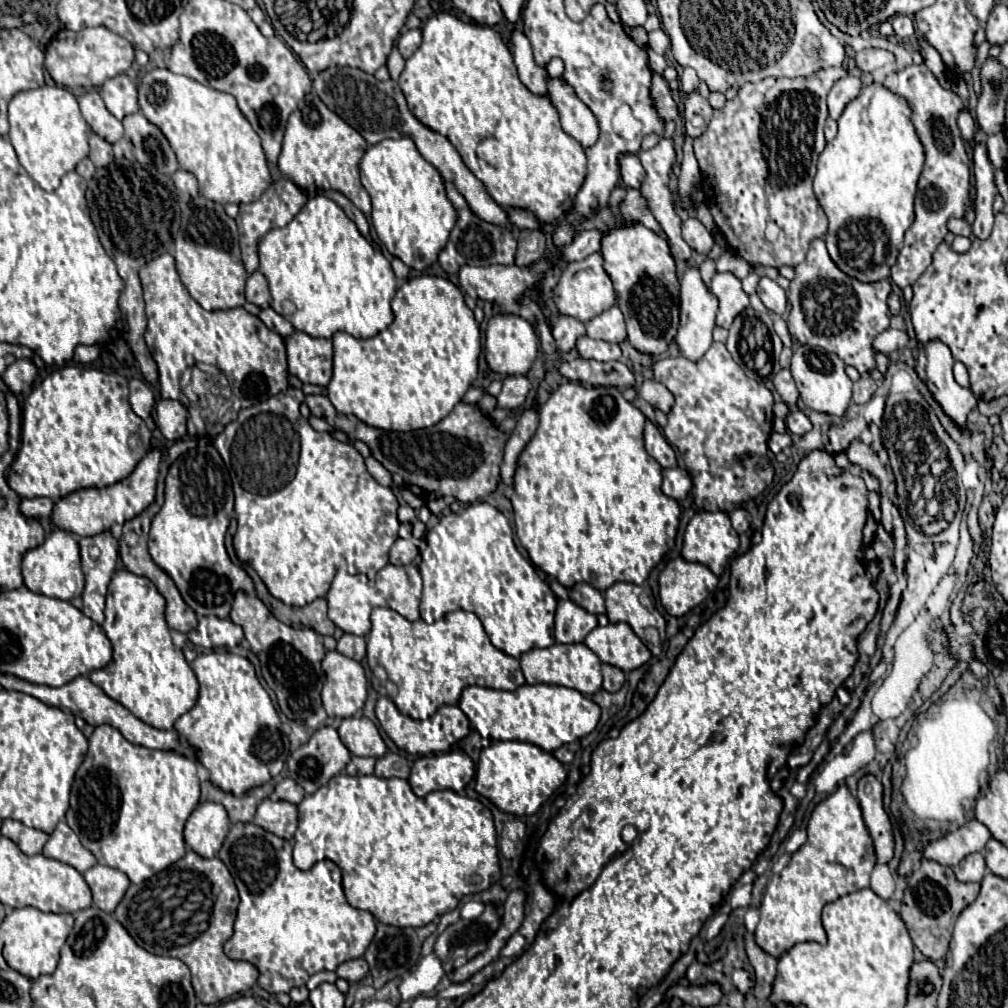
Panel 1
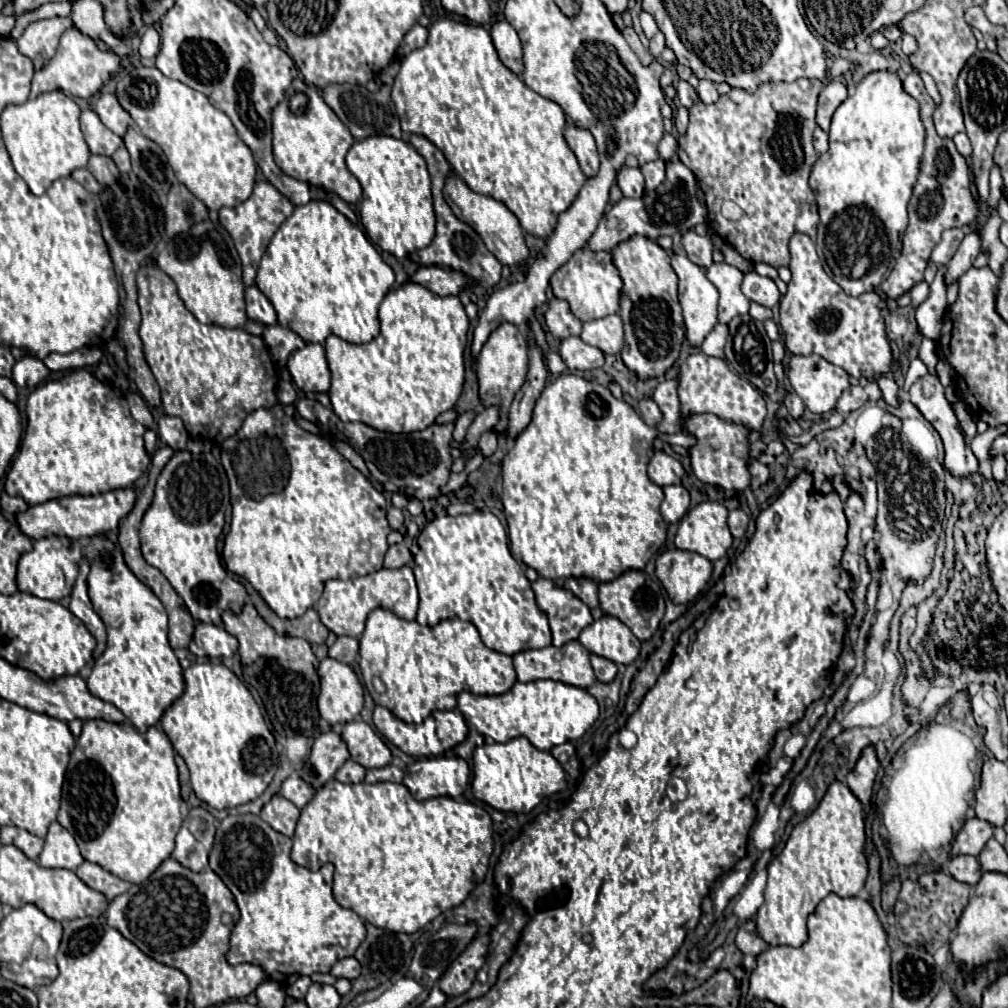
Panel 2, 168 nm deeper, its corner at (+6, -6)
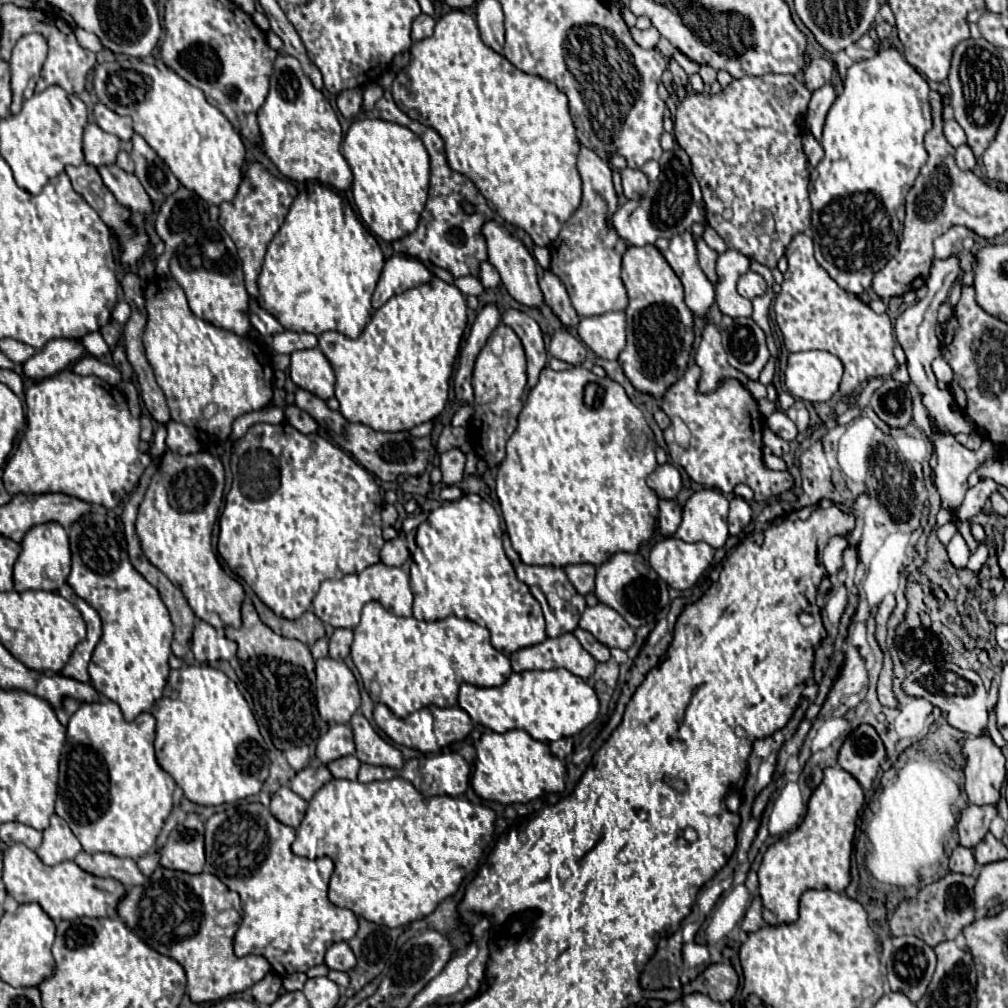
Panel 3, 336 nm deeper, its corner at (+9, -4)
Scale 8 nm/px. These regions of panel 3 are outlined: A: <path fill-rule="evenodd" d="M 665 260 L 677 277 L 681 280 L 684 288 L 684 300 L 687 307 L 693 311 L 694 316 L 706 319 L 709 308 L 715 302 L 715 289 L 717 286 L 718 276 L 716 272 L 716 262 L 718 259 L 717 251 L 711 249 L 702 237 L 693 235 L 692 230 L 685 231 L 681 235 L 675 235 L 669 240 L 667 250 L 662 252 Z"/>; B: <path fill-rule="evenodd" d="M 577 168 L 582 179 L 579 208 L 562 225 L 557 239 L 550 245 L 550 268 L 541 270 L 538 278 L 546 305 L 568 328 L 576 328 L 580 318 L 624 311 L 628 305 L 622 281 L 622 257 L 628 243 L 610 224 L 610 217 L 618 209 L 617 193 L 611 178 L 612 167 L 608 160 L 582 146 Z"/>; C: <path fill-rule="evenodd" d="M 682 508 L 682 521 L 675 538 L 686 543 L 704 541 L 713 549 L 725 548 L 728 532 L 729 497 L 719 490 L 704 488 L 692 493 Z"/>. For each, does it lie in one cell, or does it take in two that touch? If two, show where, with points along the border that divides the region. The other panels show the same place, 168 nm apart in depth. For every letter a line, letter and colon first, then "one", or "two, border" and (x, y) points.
A: two, border (696, 237), (694, 241), (698, 265), (713, 286)
B: two, border (550, 268), (564, 284), (570, 304), (580, 317)
C: one

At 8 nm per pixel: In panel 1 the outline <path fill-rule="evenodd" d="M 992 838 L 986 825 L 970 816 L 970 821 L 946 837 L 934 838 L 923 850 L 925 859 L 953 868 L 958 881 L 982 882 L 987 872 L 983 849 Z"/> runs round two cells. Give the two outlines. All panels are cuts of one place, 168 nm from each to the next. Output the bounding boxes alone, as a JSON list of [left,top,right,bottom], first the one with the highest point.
[[921,816,991,868],[953,852,987,882]]

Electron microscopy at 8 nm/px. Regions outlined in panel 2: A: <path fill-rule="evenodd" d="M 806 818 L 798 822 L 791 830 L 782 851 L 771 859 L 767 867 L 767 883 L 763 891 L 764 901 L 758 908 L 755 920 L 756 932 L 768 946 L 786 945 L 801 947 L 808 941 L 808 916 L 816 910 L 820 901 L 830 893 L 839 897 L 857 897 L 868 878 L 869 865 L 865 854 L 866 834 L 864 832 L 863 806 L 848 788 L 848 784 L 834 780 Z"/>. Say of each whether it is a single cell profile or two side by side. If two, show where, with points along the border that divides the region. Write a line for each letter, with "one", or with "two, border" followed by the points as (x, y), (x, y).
A: one

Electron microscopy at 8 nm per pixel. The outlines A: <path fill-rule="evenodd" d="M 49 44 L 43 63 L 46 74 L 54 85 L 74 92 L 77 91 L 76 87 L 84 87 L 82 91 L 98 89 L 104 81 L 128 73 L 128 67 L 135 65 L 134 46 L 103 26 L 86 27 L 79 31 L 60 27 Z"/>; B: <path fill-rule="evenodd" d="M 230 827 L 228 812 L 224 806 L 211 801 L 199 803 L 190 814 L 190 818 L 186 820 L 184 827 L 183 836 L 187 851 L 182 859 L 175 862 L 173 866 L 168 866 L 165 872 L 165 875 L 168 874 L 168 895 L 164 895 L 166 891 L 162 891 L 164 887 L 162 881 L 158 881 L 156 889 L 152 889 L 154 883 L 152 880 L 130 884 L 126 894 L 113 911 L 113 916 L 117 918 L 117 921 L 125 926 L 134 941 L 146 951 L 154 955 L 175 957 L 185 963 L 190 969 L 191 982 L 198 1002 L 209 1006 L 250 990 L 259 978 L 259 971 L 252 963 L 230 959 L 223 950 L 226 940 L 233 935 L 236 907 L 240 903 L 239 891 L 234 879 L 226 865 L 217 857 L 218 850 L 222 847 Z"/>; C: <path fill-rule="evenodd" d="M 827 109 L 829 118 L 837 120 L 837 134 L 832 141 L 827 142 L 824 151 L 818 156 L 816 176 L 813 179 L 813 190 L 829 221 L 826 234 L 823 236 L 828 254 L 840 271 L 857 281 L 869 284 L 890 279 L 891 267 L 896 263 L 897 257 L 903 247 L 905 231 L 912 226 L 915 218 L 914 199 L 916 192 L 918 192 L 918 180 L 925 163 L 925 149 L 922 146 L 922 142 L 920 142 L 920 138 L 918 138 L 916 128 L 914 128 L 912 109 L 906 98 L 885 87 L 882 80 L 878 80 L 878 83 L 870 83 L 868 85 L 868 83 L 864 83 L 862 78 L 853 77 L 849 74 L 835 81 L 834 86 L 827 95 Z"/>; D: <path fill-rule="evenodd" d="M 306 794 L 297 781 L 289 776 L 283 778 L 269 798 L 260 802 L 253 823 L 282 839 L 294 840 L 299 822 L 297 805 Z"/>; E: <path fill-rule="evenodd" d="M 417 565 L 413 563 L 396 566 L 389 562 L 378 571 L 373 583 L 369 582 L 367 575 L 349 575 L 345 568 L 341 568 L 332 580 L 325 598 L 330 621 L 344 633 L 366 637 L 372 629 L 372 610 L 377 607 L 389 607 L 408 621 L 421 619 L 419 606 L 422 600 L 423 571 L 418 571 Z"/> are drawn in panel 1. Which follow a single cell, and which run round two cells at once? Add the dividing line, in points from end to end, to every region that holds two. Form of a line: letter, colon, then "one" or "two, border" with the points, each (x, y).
A: one
B: two, border (187, 848), (191, 848), (199, 856), (206, 858), (216, 856)
C: two, border (864, 83), (859, 92), (843, 108), (837, 120)
D: two, border (269, 798), (288, 800), (296, 805)
E: one

